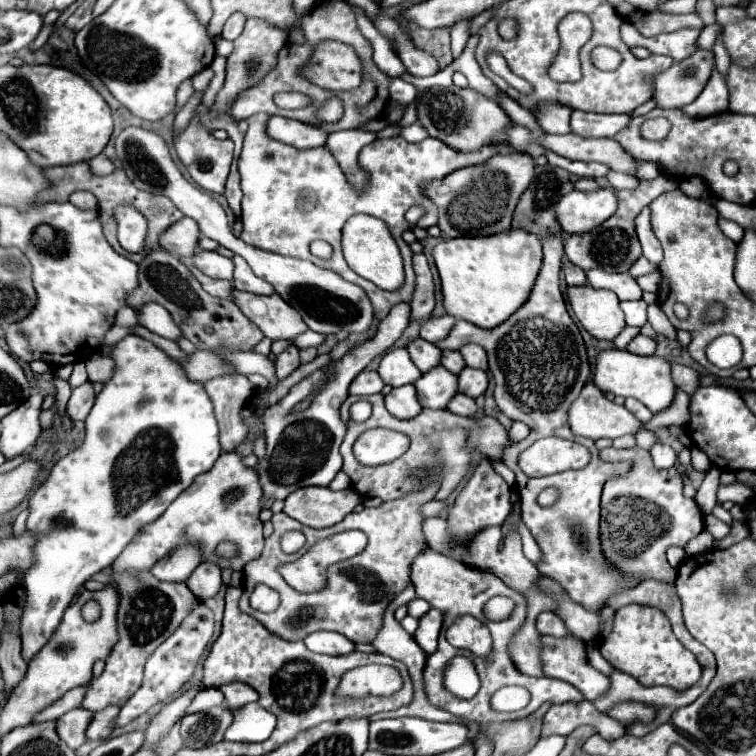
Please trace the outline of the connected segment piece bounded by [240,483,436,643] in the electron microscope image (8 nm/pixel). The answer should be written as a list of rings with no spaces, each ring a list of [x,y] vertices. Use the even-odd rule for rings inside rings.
[[[430,483],[430,487],[426,487],[426,491],[416,491],[414,495],[404,495],[402,499],[383,502],[377,508],[365,507],[361,512],[352,512],[350,515],[346,515],[340,523],[326,527],[326,529],[310,529],[284,513],[274,513],[270,519],[274,525],[274,533],[272,533],[272,537],[266,539],[262,557],[246,563],[246,567],[244,567],[244,593],[240,597],[240,611],[252,615],[270,633],[274,633],[286,641],[302,641],[302,639],[306,639],[306,635],[324,629],[324,631],[338,631],[338,633],[350,637],[350,641],[354,641],[354,643],[372,643],[378,629],[382,627],[382,615],[384,615],[388,603],[394,599],[396,593],[400,593],[410,583],[410,565],[412,565],[414,557],[428,547],[424,541],[424,535],[422,535],[424,517],[420,513],[420,505],[424,505],[426,501],[432,501],[434,491],[436,491],[434,483]],[[292,529],[302,531],[306,535],[306,545],[298,553],[286,555],[280,549],[280,537],[282,537],[282,533],[292,531]],[[346,529],[366,529],[368,545],[360,555],[340,561],[336,565],[330,565],[328,583],[318,593],[310,593],[310,595],[298,593],[278,575],[278,571],[276,571],[278,561],[280,563],[294,561],[306,549],[310,549],[318,539],[330,537],[334,533],[340,533]],[[256,583],[266,583],[268,587],[272,587],[280,593],[280,607],[274,613],[260,613],[250,607],[248,597]]]

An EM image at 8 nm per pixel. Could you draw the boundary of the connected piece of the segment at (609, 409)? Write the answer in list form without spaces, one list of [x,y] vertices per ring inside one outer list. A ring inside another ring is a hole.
[[[586,383],[584,389],[580,391],[578,399],[572,403],[572,407],[568,411],[568,423],[570,423],[574,435],[588,437],[588,439],[600,439],[600,437],[616,439],[616,437],[622,437],[626,433],[634,433],[636,435],[636,443],[642,449],[650,449],[656,443],[656,435],[652,431],[642,429],[642,423],[626,407],[616,405],[614,401],[608,401],[594,383]]]

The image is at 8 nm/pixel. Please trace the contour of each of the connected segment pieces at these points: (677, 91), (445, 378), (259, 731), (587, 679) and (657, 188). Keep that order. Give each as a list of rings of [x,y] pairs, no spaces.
[[[696,49],[694,55],[656,75],[654,99],[658,101],[658,107],[680,109],[692,103],[702,93],[702,87],[706,87],[712,69],[714,51]]]
[[[442,365],[434,367],[434,371],[422,373],[422,377],[414,383],[416,393],[418,393],[418,401],[422,403],[422,407],[446,409],[448,401],[458,391],[456,379],[458,377],[450,371],[446,371]]]
[[[248,703],[240,709],[232,709],[232,715],[234,723],[228,727],[224,735],[226,741],[246,741],[246,743],[266,741],[276,725],[276,717],[270,711],[262,709],[258,703]]]
[[[550,635],[540,637],[540,663],[546,677],[554,677],[574,685],[588,701],[594,701],[608,689],[608,677],[590,665],[586,655],[586,645],[580,637],[574,637],[574,635],[568,635],[566,639],[554,639]]]
[[[658,177],[654,181],[642,181],[642,185],[636,191],[618,191],[618,211],[614,217],[610,217],[608,221],[604,221],[600,227],[588,231],[588,233],[578,233],[578,235],[570,235],[566,239],[564,251],[566,257],[576,263],[578,267],[582,267],[584,271],[588,269],[602,269],[608,273],[626,273],[632,263],[642,255],[642,247],[636,235],[636,225],[634,219],[640,215],[640,211],[652,203],[654,197],[676,189],[678,183],[670,181],[668,177]]]

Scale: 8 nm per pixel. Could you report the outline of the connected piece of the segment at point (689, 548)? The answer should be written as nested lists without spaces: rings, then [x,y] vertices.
[[[702,531],[700,535],[696,535],[694,539],[688,541],[688,545],[684,547],[684,551],[688,555],[694,555],[694,553],[706,553],[708,549],[712,549],[712,541],[714,537],[708,533],[708,531]]]

